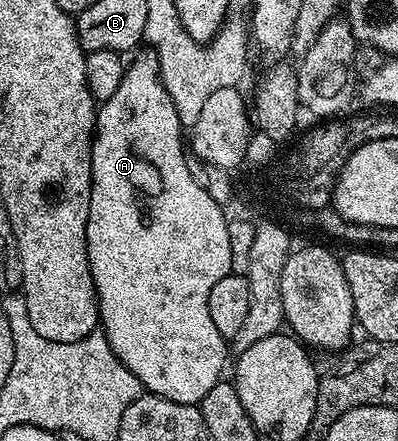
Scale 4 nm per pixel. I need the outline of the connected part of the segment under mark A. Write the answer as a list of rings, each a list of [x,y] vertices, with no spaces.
[[[154,51],[139,52],[133,62],[126,66],[126,74],[112,99],[101,102],[96,113],[96,132],[90,148],[90,206],[86,224],[86,258],[90,260],[90,274],[94,280],[94,290],[98,292],[98,315],[101,332],[106,334],[108,343],[115,355],[122,360],[138,378],[141,386],[153,396],[166,398],[185,405],[199,404],[204,395],[215,386],[223,376],[222,368],[226,365],[228,341],[216,331],[212,324],[212,315],[208,312],[208,295],[220,279],[232,271],[232,243],[228,243],[230,221],[226,209],[216,199],[212,199],[204,187],[200,187],[188,171],[187,150],[184,148],[184,126],[173,105],[172,96],[168,95],[164,83],[158,74],[158,57]]]

